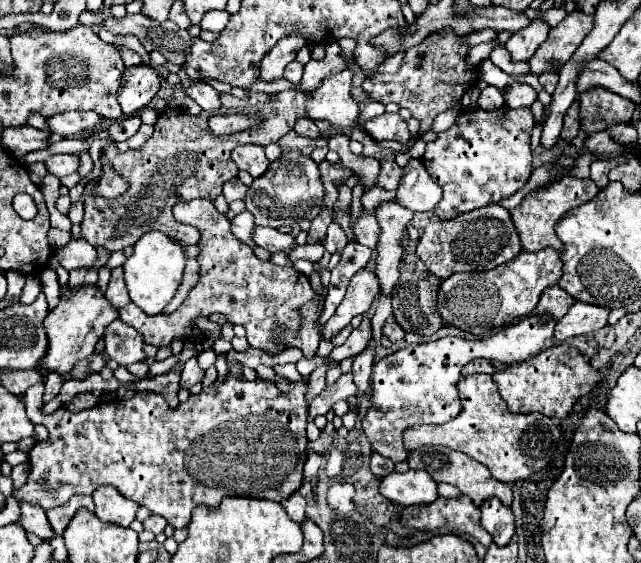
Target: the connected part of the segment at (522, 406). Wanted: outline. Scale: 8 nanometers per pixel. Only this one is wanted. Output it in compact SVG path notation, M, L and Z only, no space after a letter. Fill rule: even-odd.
M557 344L543 350L535 356L535 360L525 360L495 372L493 380L497 382L499 394L511 412L541 412L549 418L565 418L575 400L589 394L601 376L577 348Z

